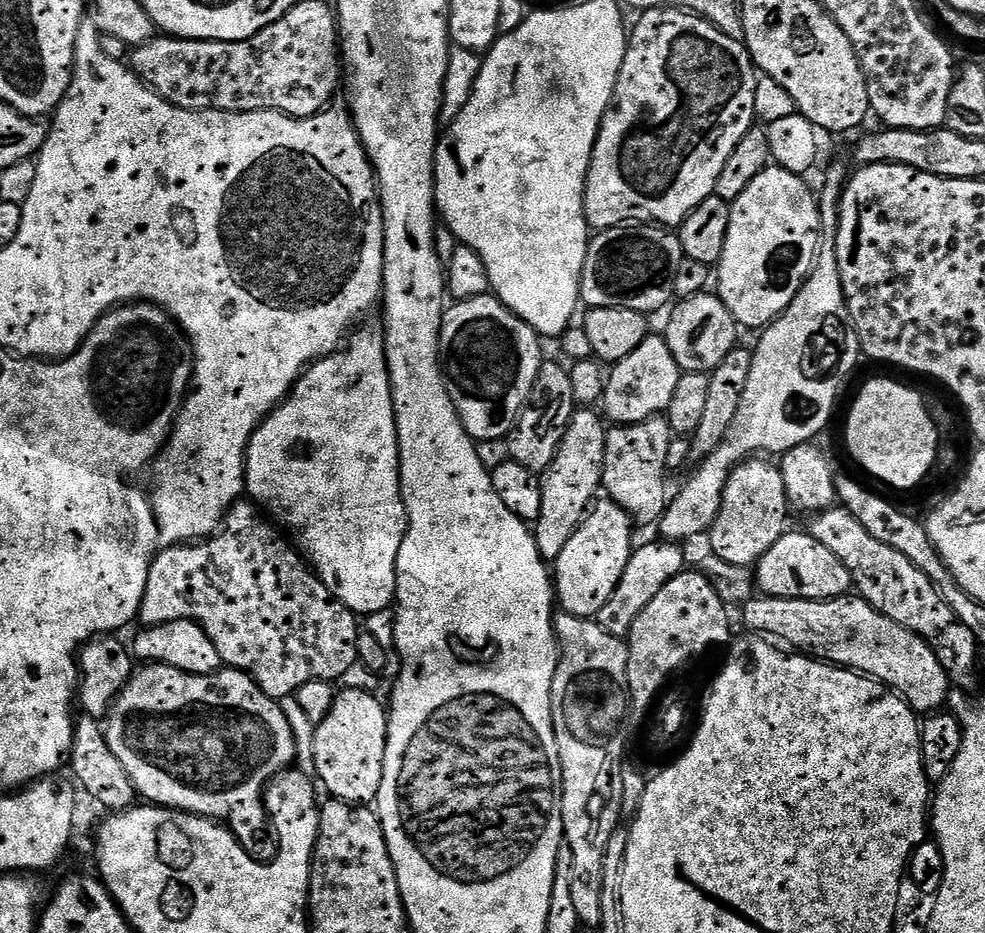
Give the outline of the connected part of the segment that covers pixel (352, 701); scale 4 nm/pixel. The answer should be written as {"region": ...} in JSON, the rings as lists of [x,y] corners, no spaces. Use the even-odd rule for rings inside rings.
{"region":[[[344,688],[337,695],[330,714],[321,724],[315,725],[312,736],[312,760],[316,763],[315,775],[329,797],[345,800],[347,804],[368,806],[375,801],[382,786],[384,759],[390,716],[380,705],[379,695],[363,688]]]}

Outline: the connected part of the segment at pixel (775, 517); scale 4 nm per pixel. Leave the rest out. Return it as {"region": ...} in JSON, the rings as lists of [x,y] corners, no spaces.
{"region":[[[751,457],[732,469],[709,531],[711,555],[731,565],[753,567],[788,531],[790,505],[785,496],[785,483],[775,463],[766,460],[769,459]]]}

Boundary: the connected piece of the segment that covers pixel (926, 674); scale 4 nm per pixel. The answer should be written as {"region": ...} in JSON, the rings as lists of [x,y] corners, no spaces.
{"region":[[[761,595],[743,605],[742,612],[744,612],[744,624],[748,627],[745,629],[749,633],[765,634],[769,637],[777,636],[777,638],[772,638],[777,641],[785,640],[785,642],[780,642],[801,653],[811,654],[817,660],[838,664],[842,668],[850,668],[854,672],[871,676],[873,680],[880,681],[887,688],[898,693],[917,714],[939,713],[943,709],[940,707],[948,700],[950,681],[942,662],[938,662],[931,646],[922,638],[918,638],[918,634],[898,626],[898,622],[894,622],[883,616],[878,610],[874,610],[874,606],[870,606],[865,600],[860,599],[859,595],[839,596],[836,600],[774,599]]]}

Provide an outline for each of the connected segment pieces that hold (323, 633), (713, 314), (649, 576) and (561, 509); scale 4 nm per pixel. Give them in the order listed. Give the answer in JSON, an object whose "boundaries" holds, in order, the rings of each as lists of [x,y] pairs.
{"boundaries":[[[[237,502],[228,509],[222,530],[211,538],[181,542],[157,551],[138,620],[144,626],[178,620],[201,624],[214,646],[218,646],[218,654],[227,667],[248,673],[270,699],[284,702],[287,696],[288,699],[295,697],[306,682],[336,682],[343,678],[346,670],[358,663],[356,655],[362,625],[357,613],[330,594],[307,559],[285,539],[281,529],[270,522],[255,503],[244,503]]],[[[707,291],[699,292],[696,296],[679,301],[671,309],[673,312],[668,320],[666,339],[670,346],[670,354],[674,354],[681,373],[706,372],[710,374],[722,362],[722,358],[726,358],[726,354],[730,354],[732,349],[737,347],[738,325],[735,318],[730,314],[730,310],[726,310],[719,295],[708,295]]],[[[659,542],[648,544],[645,548],[637,547],[632,553],[630,562],[626,562],[626,570],[622,570],[622,578],[618,586],[614,586],[614,594],[610,594],[610,602],[602,606],[602,610],[594,617],[596,623],[602,626],[612,636],[626,638],[634,626],[638,614],[650,606],[650,601],[658,595],[658,590],[670,582],[679,572],[685,571],[684,552],[679,543]]],[[[577,410],[573,412],[570,426],[558,446],[558,454],[549,468],[542,473],[540,481],[542,510],[540,516],[534,521],[534,535],[538,550],[544,555],[545,561],[556,561],[558,554],[566,550],[566,542],[570,542],[585,512],[597,499],[602,488],[600,466],[606,454],[607,437],[606,424],[599,411]]]]}

